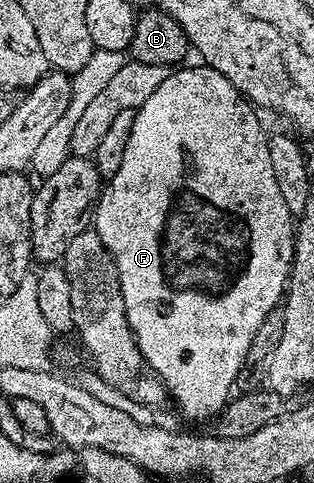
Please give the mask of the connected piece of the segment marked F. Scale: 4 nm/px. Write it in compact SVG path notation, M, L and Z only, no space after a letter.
M196 63L193 69L184 68L169 72L162 87L158 87L158 91L154 91L154 95L150 95L150 99L146 99L146 103L142 103L142 107L136 110L134 131L130 131L130 143L126 143L122 167L118 167L118 175L107 178L100 200L94 206L94 228L116 264L122 299L126 303L128 327L136 336L136 342L142 355L148 360L148 366L160 377L167 396L176 400L176 405L186 420L204 421L207 417L208 420L215 418L220 408L229 401L233 392L231 389L237 384L240 369L244 366L246 351L250 351L250 343L254 340L258 327L262 327L262 319L277 312L281 304L288 274L292 271L294 214L282 200L282 191L278 191L278 183L270 164L268 137L256 118L257 110L248 98L239 93L234 83L226 79L226 75L214 71L209 65Z

